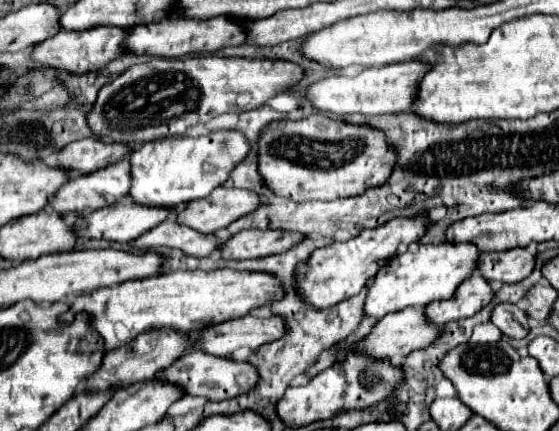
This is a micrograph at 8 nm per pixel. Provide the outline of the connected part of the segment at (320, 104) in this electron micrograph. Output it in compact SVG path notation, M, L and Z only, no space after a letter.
M409 60L407 64L389 64L381 68L365 68L357 76L329 76L307 88L307 98L313 108L319 112L333 112L337 116L347 114L365 114L365 116L383 116L383 114L413 114L410 111L419 80L429 70L427 64L419 60Z

